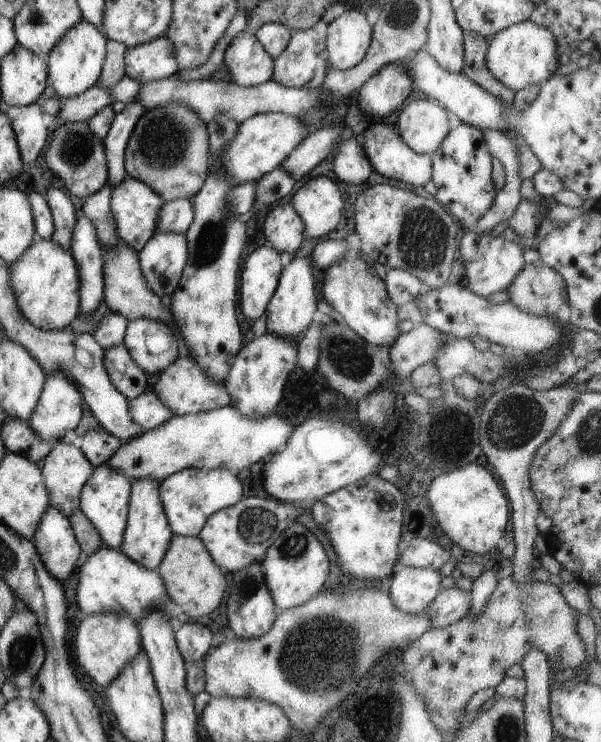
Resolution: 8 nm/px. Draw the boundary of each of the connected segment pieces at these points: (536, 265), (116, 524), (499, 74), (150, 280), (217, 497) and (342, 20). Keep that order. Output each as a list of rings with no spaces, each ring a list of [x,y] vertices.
[[[540,259],[525,264],[505,293],[515,308],[535,316],[553,317],[563,304],[568,303],[563,278]]]
[[[99,464],[92,468],[89,478],[81,486],[78,508],[93,524],[102,543],[108,548],[119,549],[123,544],[131,482],[131,478],[111,470],[107,464]]]
[[[529,20],[503,28],[486,41],[484,64],[487,71],[513,92],[523,88],[533,88],[537,84],[546,82],[558,68],[555,45],[557,41],[553,38],[553,34],[547,28],[537,26]]]
[[[157,232],[136,253],[147,288],[161,298],[177,287],[187,260],[185,234]]]
[[[183,468],[159,484],[159,500],[163,504],[163,512],[169,520],[172,534],[198,537],[207,518],[217,510],[237,504],[241,500],[242,486],[235,473],[213,468]]]
[[[339,11],[325,34],[325,51],[331,68],[343,71],[356,66],[365,56],[371,38],[372,29],[363,13]]]

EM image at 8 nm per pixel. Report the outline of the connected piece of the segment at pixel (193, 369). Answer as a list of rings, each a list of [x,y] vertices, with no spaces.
[[[182,352],[157,376],[155,385],[152,387],[157,398],[171,410],[172,415],[196,414],[200,411],[213,410],[228,406],[231,402],[229,392],[225,390],[223,382],[213,382],[205,372],[191,360],[191,356]]]

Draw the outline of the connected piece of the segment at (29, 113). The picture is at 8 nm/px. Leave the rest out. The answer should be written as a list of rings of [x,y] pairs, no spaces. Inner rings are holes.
[[[36,103],[25,107],[3,107],[3,111],[15,134],[21,162],[25,165],[35,161],[48,138],[47,127],[53,119]]]

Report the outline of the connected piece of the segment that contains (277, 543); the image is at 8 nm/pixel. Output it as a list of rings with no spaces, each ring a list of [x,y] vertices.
[[[298,522],[289,524],[267,548],[263,561],[265,586],[273,598],[277,611],[308,602],[325,587],[329,562],[323,547],[305,526]]]

